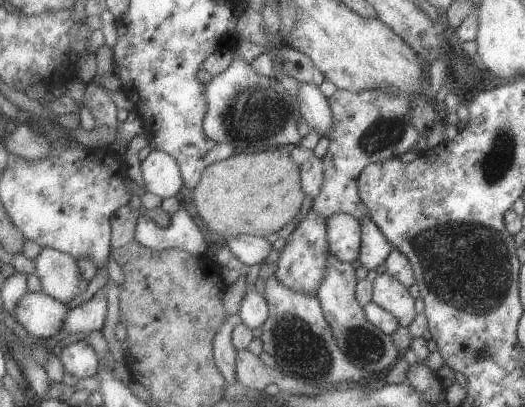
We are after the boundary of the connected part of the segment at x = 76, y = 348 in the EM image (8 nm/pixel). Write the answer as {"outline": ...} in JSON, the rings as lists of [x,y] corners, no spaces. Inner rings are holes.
{"outline":[[[84,340],[70,343],[62,348],[60,360],[66,372],[81,379],[96,376],[101,367],[94,346]]]}

